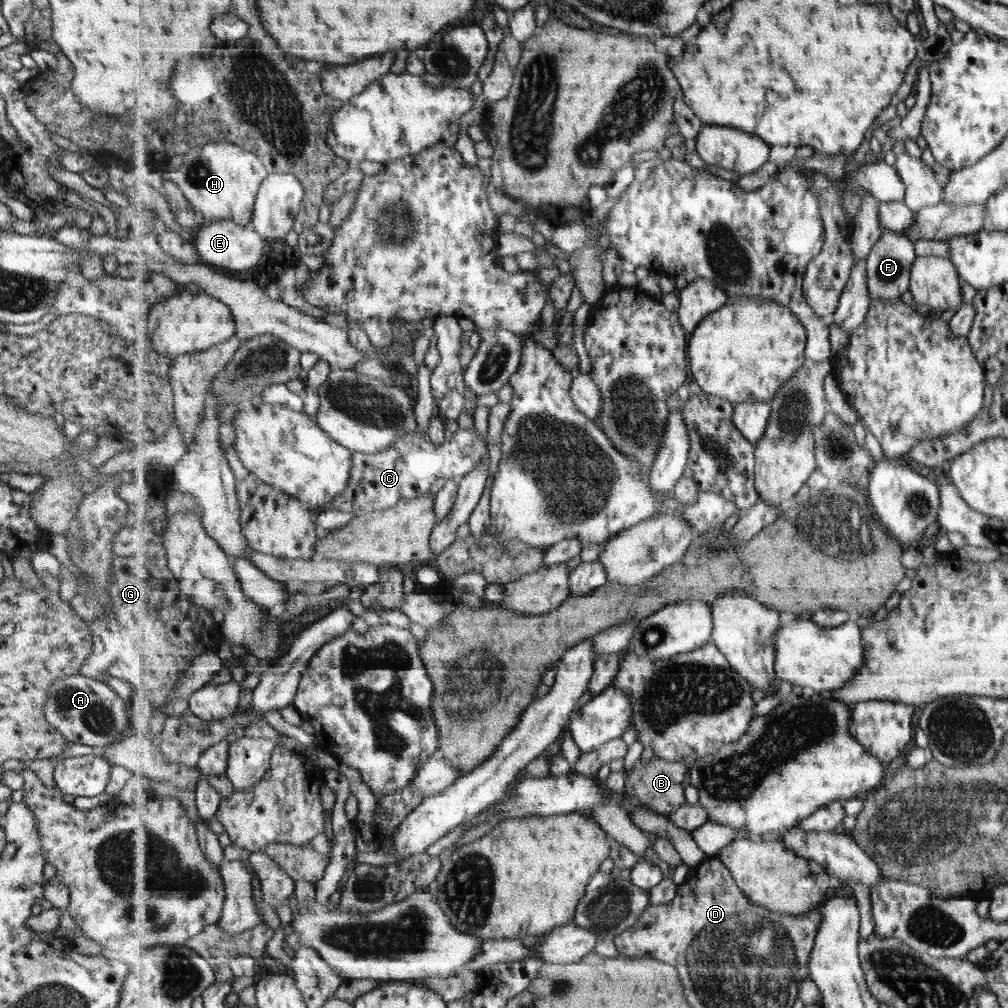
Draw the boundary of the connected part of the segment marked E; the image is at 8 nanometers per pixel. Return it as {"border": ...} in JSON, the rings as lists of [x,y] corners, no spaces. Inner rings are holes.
{"border":[[[230,220],[205,222],[197,230],[193,242],[200,254],[201,262],[221,270],[251,270],[253,266],[259,264],[267,243],[256,230],[247,230],[245,226]]]}

